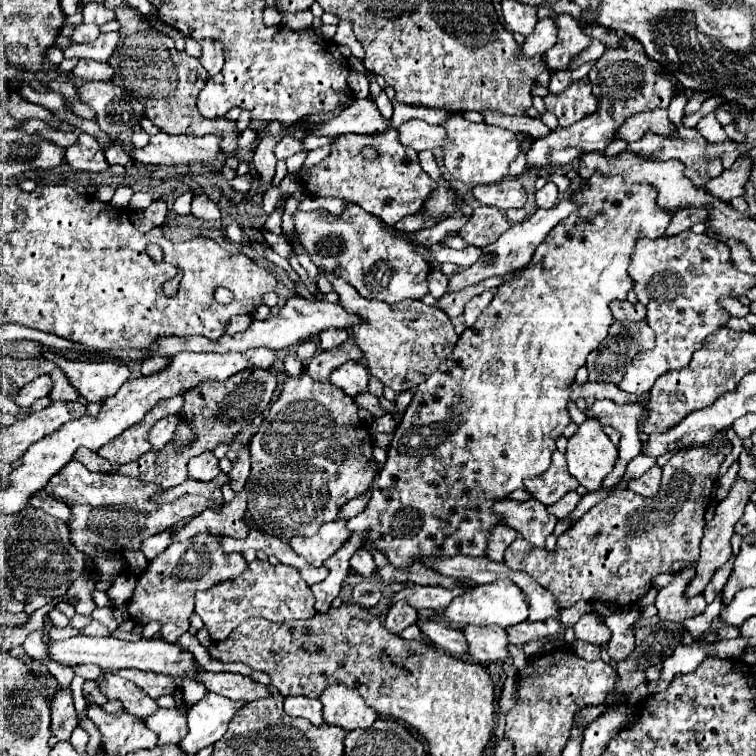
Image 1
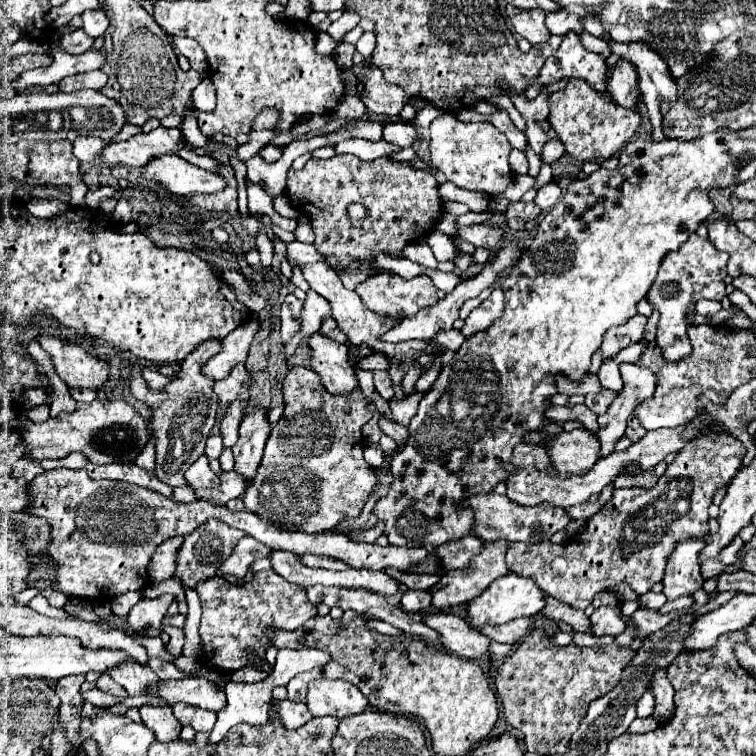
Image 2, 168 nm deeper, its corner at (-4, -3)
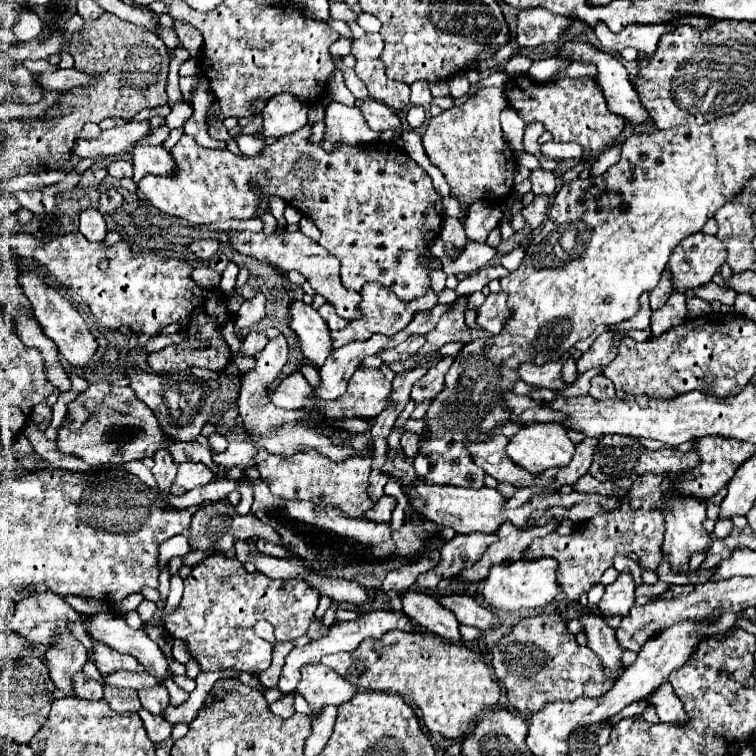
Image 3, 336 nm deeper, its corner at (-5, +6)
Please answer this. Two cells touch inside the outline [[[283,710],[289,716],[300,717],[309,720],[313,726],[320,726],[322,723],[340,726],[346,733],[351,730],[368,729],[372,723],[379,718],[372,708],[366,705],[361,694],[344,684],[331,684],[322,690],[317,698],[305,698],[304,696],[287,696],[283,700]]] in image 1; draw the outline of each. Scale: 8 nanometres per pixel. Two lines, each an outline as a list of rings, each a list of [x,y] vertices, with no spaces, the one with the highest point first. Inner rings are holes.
[[[331,684],[322,690],[317,699],[321,702],[324,723],[340,726],[346,733],[368,729],[379,718],[356,689],[344,684]]]
[[[287,696],[283,700],[283,710],[289,716],[309,720],[313,726],[324,723],[320,699],[304,696]]]

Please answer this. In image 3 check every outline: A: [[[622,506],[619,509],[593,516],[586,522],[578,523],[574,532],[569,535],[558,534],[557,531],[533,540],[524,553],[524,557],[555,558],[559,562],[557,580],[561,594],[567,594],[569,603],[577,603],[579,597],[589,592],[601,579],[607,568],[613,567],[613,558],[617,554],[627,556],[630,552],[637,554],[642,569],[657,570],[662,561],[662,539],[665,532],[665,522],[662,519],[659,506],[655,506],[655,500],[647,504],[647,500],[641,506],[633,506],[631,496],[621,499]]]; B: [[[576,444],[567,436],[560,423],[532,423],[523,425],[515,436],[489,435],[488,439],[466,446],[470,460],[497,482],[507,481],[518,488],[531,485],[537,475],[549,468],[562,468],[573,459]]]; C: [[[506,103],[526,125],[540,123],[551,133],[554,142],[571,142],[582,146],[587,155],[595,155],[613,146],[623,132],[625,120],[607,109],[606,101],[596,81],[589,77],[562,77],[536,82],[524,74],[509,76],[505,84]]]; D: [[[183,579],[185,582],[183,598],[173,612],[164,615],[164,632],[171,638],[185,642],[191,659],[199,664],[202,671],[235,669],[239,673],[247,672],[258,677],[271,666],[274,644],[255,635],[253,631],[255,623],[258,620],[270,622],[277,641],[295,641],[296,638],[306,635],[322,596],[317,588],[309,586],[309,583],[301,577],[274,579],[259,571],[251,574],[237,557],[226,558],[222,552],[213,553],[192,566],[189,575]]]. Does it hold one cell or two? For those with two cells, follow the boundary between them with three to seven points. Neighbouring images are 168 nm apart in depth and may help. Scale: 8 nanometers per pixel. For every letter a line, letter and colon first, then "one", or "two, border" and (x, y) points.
A: one
B: two, border (509, 439), (505, 445), (505, 454), (509, 460), (522, 469), (536, 475)
C: one
D: one

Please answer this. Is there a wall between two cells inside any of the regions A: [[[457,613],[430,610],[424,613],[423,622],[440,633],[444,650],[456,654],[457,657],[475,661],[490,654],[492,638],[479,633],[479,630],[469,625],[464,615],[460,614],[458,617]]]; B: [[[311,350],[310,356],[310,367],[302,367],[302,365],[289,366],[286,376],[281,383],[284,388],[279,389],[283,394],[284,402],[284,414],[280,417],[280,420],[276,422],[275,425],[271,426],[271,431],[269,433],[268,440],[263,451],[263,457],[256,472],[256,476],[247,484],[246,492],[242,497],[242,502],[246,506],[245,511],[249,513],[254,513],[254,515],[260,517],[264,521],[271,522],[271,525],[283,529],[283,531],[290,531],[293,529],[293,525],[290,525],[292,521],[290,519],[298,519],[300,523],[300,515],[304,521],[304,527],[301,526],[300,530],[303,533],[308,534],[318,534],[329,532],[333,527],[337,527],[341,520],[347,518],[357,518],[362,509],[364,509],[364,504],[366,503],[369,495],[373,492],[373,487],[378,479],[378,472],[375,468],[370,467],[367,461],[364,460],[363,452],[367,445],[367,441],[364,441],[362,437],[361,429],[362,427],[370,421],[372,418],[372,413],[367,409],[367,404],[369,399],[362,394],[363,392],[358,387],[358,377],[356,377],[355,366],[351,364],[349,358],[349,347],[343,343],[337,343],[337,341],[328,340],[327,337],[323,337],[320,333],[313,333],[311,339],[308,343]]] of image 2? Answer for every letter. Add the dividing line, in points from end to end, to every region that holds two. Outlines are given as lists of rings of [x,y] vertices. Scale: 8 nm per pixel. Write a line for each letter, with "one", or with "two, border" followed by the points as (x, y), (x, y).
A: one
B: two, border (309, 367), (315, 371), (321, 384), (332, 394), (346, 394), (354, 388), (358, 388)

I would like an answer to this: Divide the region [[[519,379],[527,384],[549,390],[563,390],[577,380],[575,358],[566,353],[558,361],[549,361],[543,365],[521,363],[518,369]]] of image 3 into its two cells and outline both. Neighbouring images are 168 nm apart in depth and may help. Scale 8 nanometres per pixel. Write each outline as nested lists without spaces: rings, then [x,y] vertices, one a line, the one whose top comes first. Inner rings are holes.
[[[566,353],[558,361],[549,361],[543,365],[533,365],[530,363],[521,363],[518,369],[519,379],[527,384],[549,390],[563,390],[568,384],[561,380],[563,364],[567,361],[569,353]]]
[[[567,357],[567,361],[563,364],[563,369],[561,372],[561,380],[564,384],[573,384],[577,380],[578,372],[576,370],[575,358]]]

